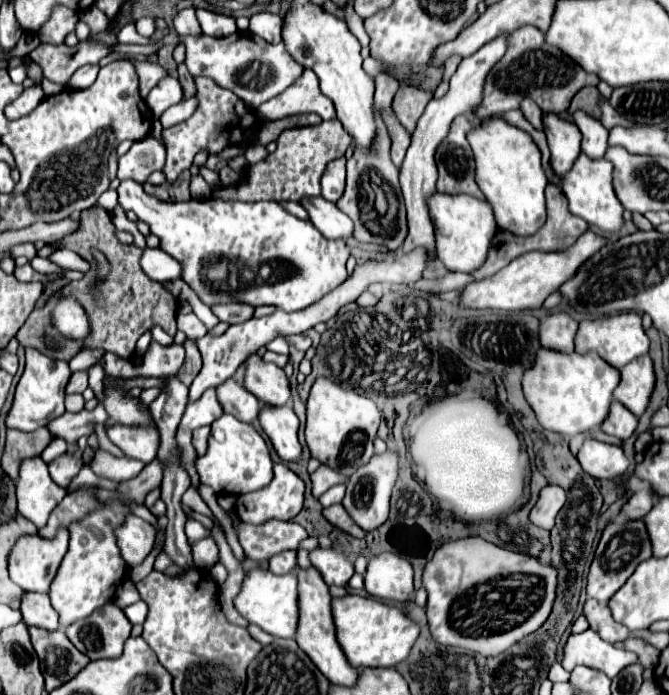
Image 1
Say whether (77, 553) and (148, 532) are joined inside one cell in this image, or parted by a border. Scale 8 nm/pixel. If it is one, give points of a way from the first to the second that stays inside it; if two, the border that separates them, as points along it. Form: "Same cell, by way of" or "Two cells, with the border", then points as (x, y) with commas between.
Two cells, with the border (131, 514), (127, 516), (124, 526), (118, 527), (115, 530), (117, 544), (120, 548), (122, 557), (127, 561), (127, 564), (131, 566)

